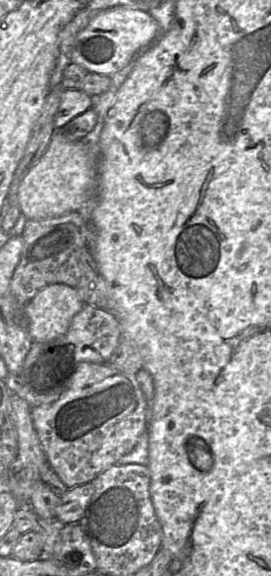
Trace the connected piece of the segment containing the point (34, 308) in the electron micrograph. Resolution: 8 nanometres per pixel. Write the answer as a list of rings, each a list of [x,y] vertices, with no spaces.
[[[52,284],[42,288],[24,306],[33,343],[50,342],[63,336],[83,305],[73,287]]]

